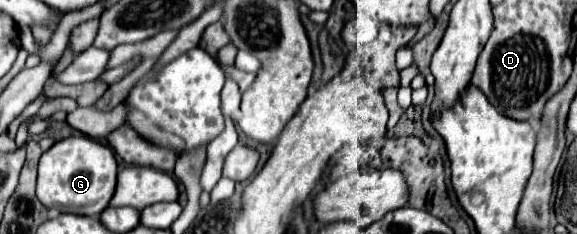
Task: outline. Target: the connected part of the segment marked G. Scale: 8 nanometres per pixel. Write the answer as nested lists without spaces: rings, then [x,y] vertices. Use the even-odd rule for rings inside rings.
[[[67,137],[57,141],[51,149],[47,149],[39,159],[39,177],[37,177],[37,197],[47,209],[59,209],[61,213],[75,213],[75,215],[99,215],[111,201],[117,183],[117,161],[113,151],[107,145],[91,137]]]

